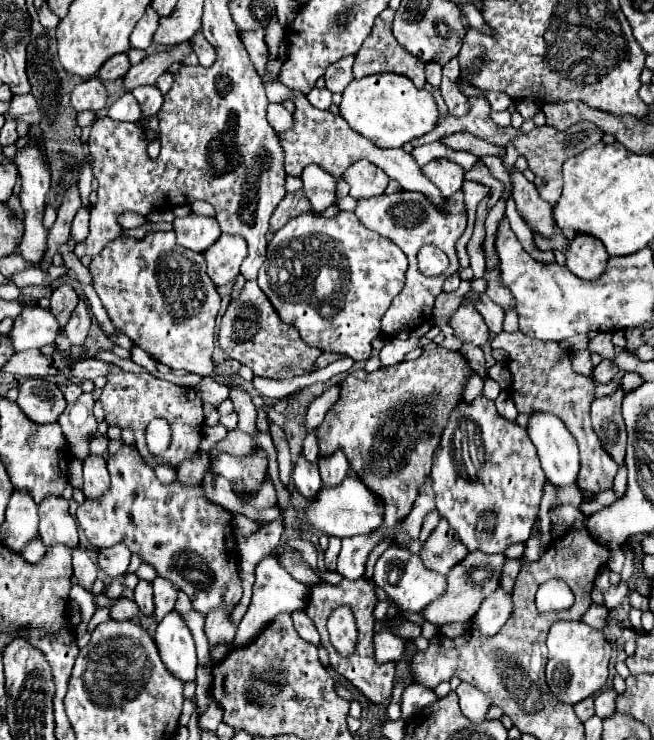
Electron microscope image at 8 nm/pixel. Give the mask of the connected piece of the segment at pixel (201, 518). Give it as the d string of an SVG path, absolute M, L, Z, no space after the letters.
M123 444L117 454L109 454L107 470L111 476L111 486L99 498L87 498L79 504L75 518L77 526L85 532L91 546L113 546L123 542L131 554L141 556L143 564L151 564L157 576L173 582L181 592L185 592L195 610L207 614L209 610L221 608L225 612L233 612L235 604L241 600L241 578L237 572L237 562L233 558L235 538L231 528L231 512L223 510L215 502L209 502L201 486L183 486L181 482L173 482L169 486L161 484L137 448L131 444Z

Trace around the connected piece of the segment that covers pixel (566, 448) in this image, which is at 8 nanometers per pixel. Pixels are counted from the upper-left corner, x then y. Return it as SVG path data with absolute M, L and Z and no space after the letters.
M533 414L529 418L529 424L525 430L537 448L543 472L547 476L547 482L553 484L555 488L563 488L567 484L573 484L577 474L579 474L579 448L577 448L575 438L563 426L563 422L559 418L555 418L553 414Z

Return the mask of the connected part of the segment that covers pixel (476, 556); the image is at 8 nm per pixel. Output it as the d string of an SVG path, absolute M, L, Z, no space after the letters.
M471 552L467 554L467 558L463 562L459 562L449 574L447 574L447 590L443 592L443 598L437 598L435 602L431 602L431 606L427 606L427 610L423 610L423 618L429 620L435 626L445 626L451 622L469 622L481 602L495 592L495 588L499 586L499 576L501 576L501 568L505 564L505 556L503 554L483 554L483 552Z

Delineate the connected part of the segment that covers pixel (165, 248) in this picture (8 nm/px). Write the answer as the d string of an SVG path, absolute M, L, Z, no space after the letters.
M149 232L143 240L135 240L129 236L115 238L115 242L109 242L103 252L93 256L89 272L93 278L93 288L99 294L109 320L119 332L129 336L135 346L143 348L153 360L167 364L173 370L211 376L213 332L221 298L205 268L205 258L199 252L191 252L187 248L177 246L175 234Z

